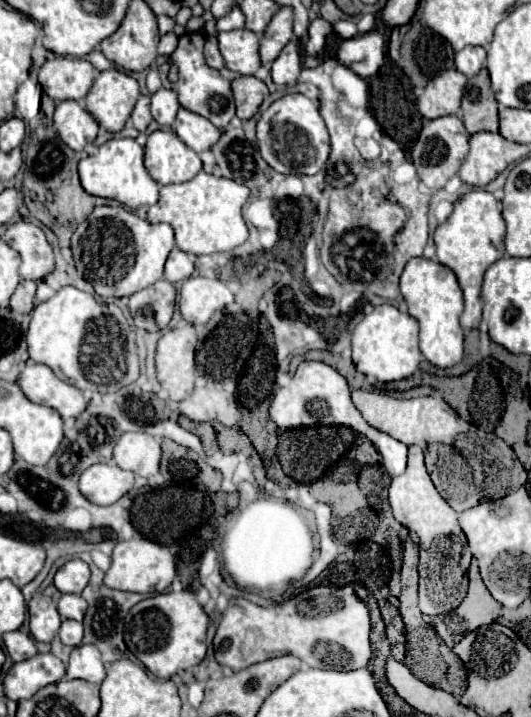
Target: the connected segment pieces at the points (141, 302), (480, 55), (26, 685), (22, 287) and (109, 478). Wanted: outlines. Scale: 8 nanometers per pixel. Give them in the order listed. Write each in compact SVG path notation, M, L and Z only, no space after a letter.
M158 280L152 286L130 296L130 312L132 314L136 314L136 310L152 312L156 328L164 328L168 326L174 314L174 298L176 298L174 286L166 280Z
M466 46L464 50L456 52L456 70L466 74L468 78L476 76L486 60L486 50L480 46Z
M36 654L24 662L14 664L4 676L4 692L10 700L32 698L40 688L62 680L66 666L54 654Z
M22 280L10 298L10 308L22 314L28 314L34 308L34 292L36 292L36 282Z
M94 464L80 476L80 492L98 506L110 506L134 486L134 474L116 464Z

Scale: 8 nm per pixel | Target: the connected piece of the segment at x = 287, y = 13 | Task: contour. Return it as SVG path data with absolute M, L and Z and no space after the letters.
M284 6L276 12L260 42L260 58L264 64L274 62L274 58L278 58L286 42L290 42L290 38L294 36L292 22L294 22L294 12L290 10L290 6Z

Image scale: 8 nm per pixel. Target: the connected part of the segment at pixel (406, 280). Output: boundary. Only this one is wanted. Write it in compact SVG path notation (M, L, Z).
M412 258L400 276L400 292L408 304L408 314L414 316L420 324L420 352L424 354L424 358L438 368L456 366L464 354L464 330L460 326L464 298L454 272L438 262Z

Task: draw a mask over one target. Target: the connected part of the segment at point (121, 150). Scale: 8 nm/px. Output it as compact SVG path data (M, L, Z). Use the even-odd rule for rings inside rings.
M129 117L124 128L118 134L112 134L112 140L108 140L106 144L97 146L94 144L94 139L90 144L84 146L84 150L92 150L92 154L88 158L80 160L78 174L80 174L82 188L88 194L118 200L120 204L124 204L132 210L136 210L140 206L152 206L158 202L158 182L154 182L150 178L150 174L142 162L144 160L144 148L142 147L145 146L147 138L151 134L148 129L151 124L156 128L160 127L152 118L152 122L146 126L146 130L140 132L132 126L132 120Z

